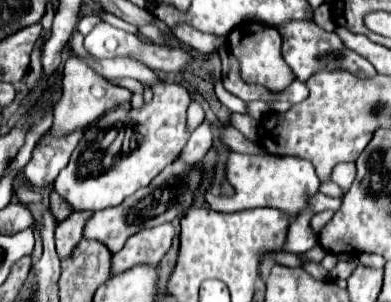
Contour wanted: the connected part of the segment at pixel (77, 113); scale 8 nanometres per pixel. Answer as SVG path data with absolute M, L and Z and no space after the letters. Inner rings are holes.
M69 58L65 62L61 82L63 82L63 92L65 94L63 94L63 100L61 100L59 108L55 108L53 126L49 128L51 136L67 136L75 130L87 128L93 120L103 116L103 112L109 112L115 106L129 107L131 101L131 92L129 90L109 84L105 78L91 72L91 68L85 66L79 58Z

